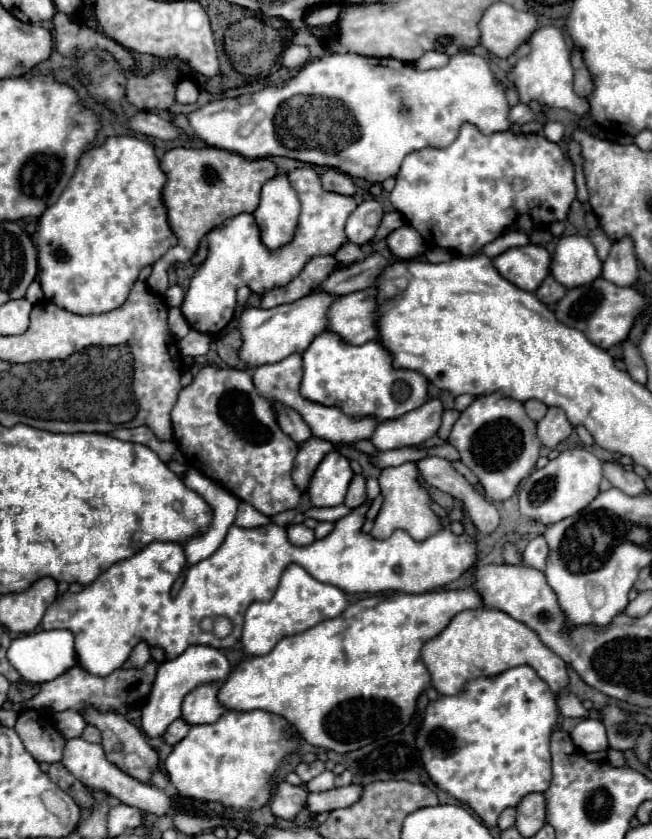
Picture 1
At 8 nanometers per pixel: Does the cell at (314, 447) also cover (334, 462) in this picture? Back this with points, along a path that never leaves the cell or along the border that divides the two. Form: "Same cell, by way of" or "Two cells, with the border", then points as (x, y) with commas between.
Two cells, with the border (307, 493), (316, 468), (324, 459), (324, 456), (335, 449)

